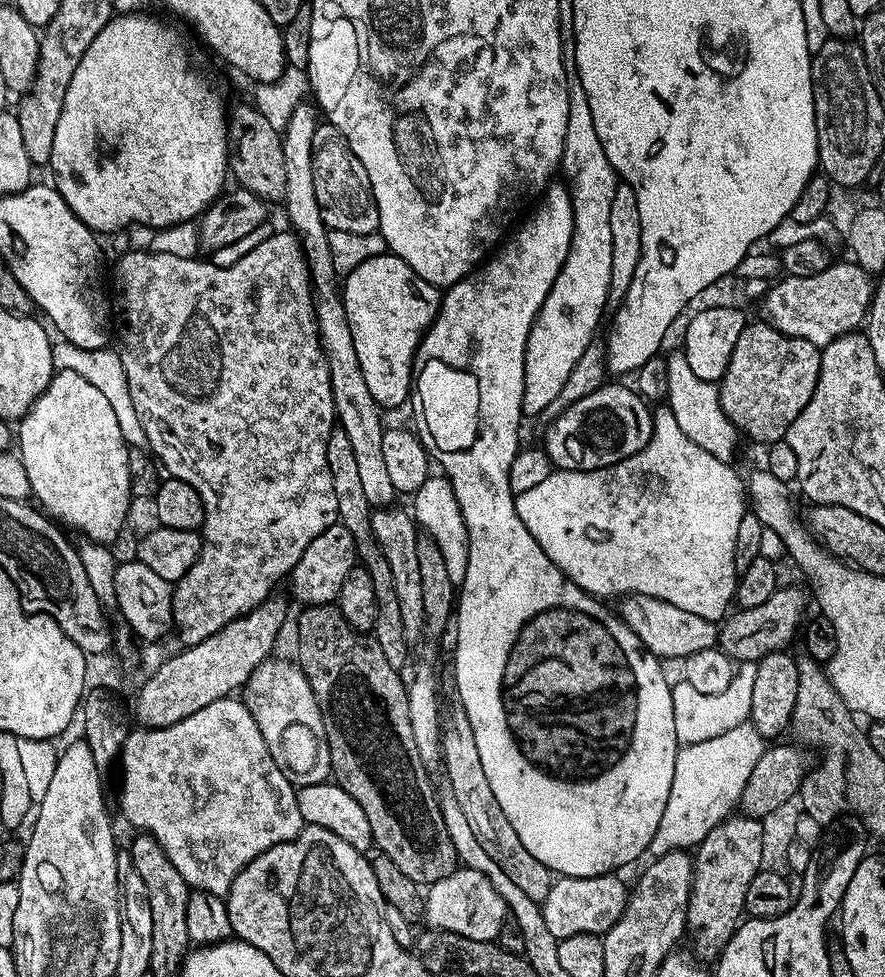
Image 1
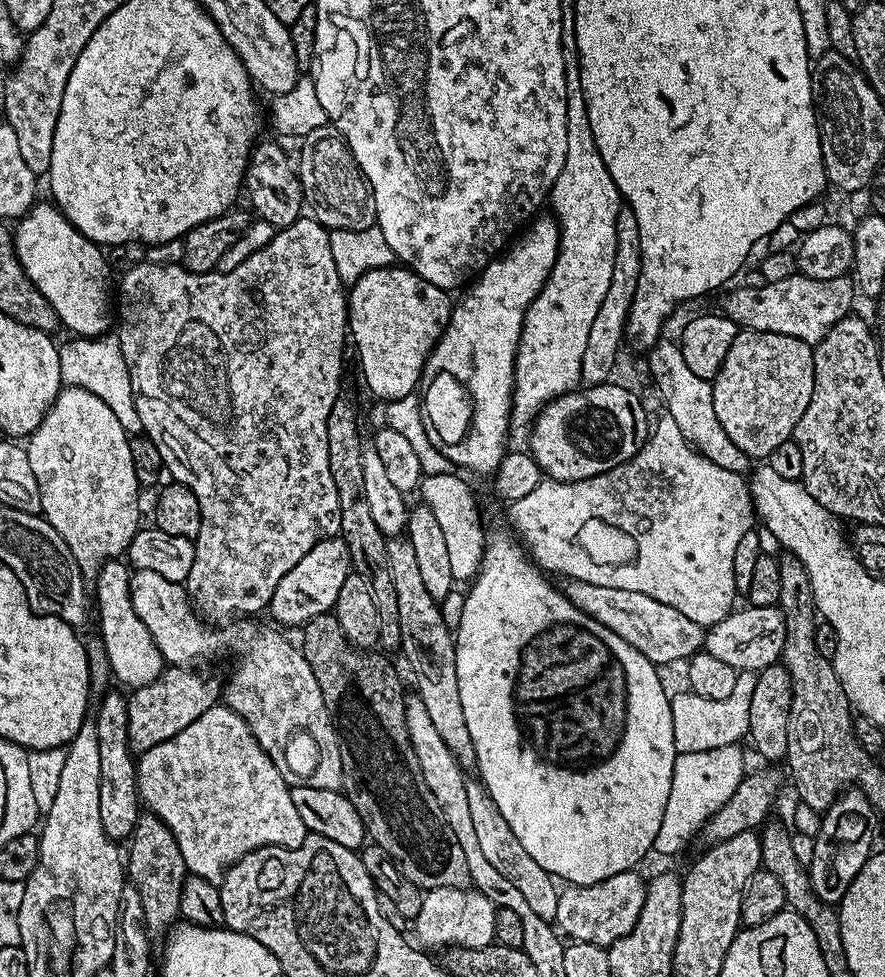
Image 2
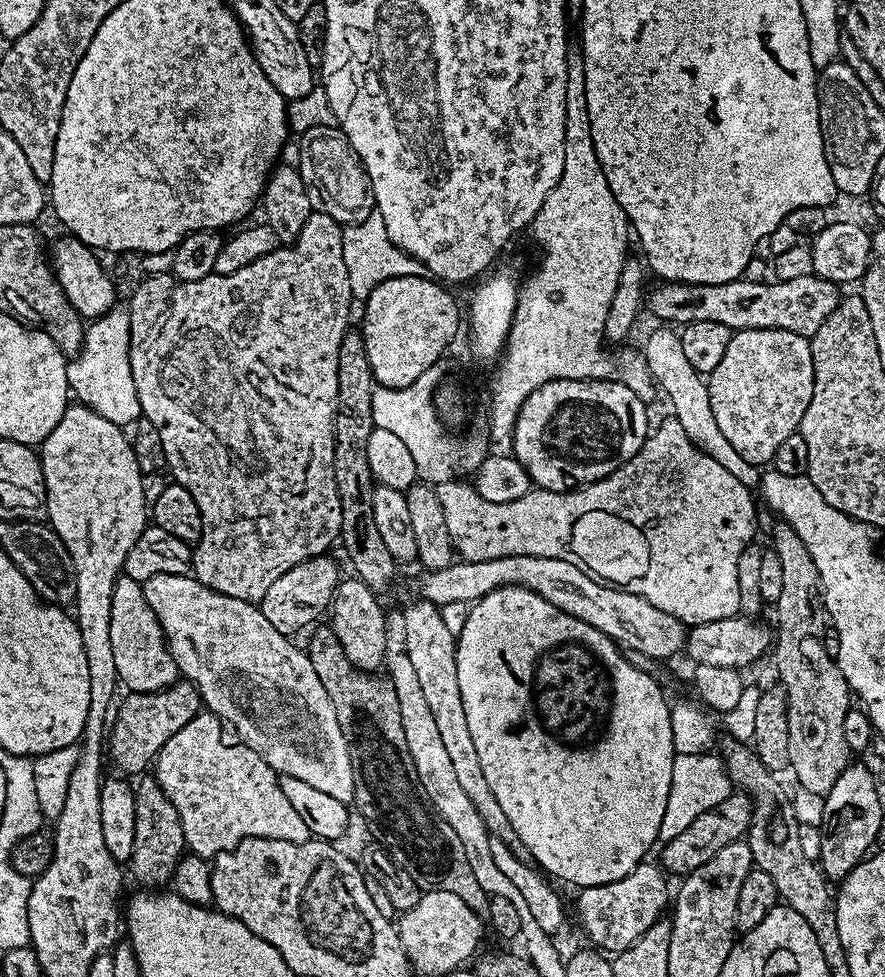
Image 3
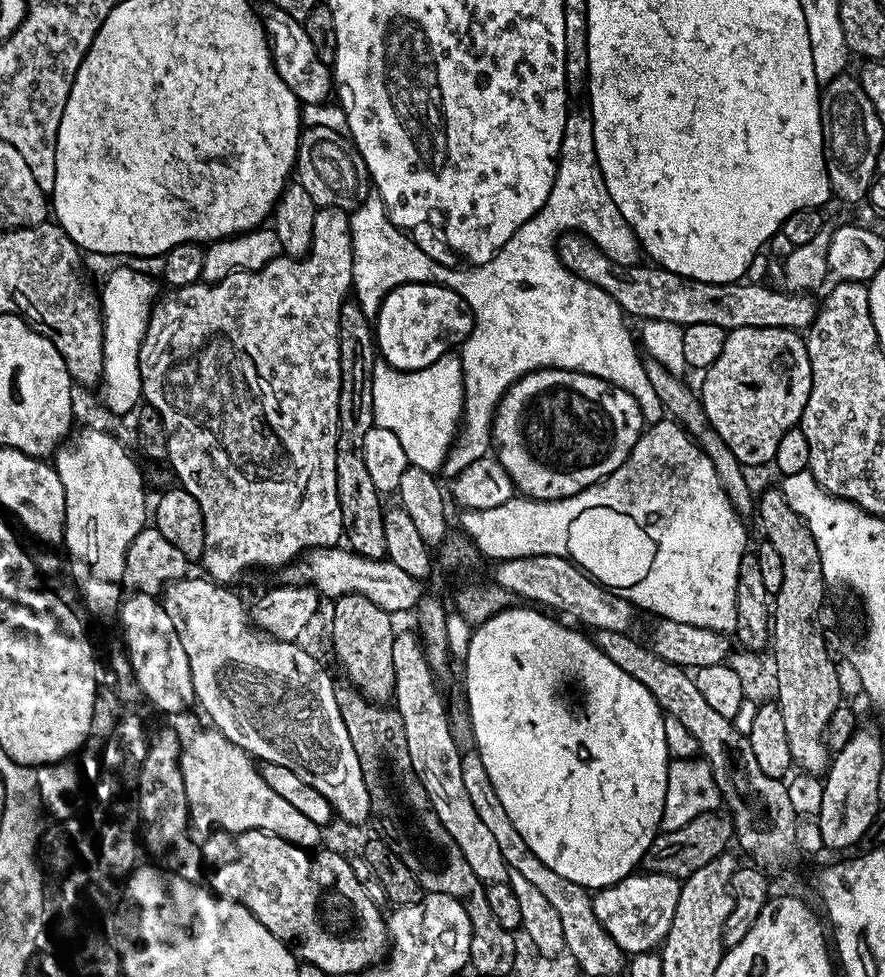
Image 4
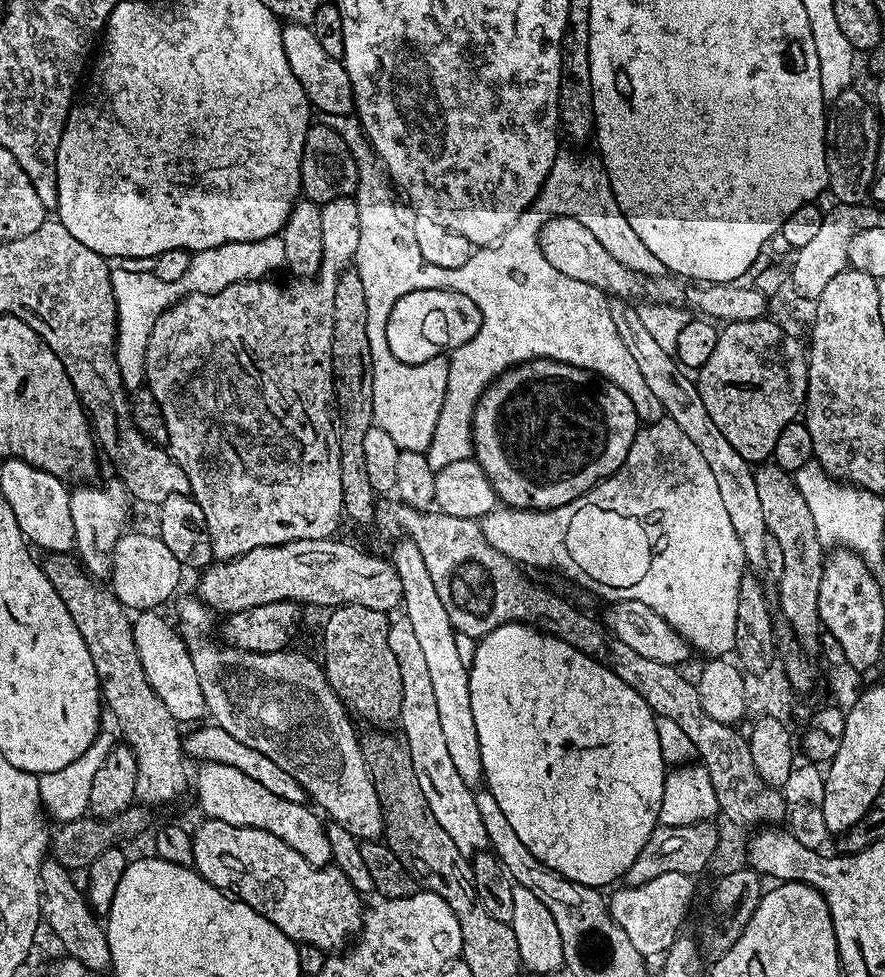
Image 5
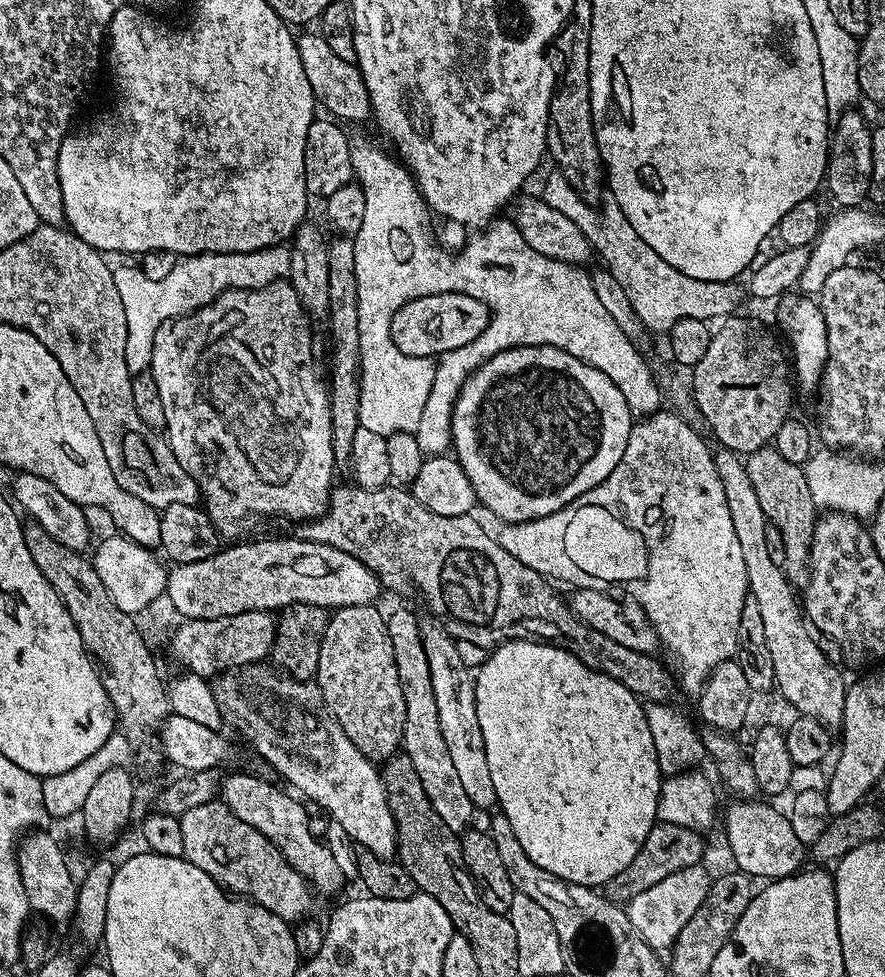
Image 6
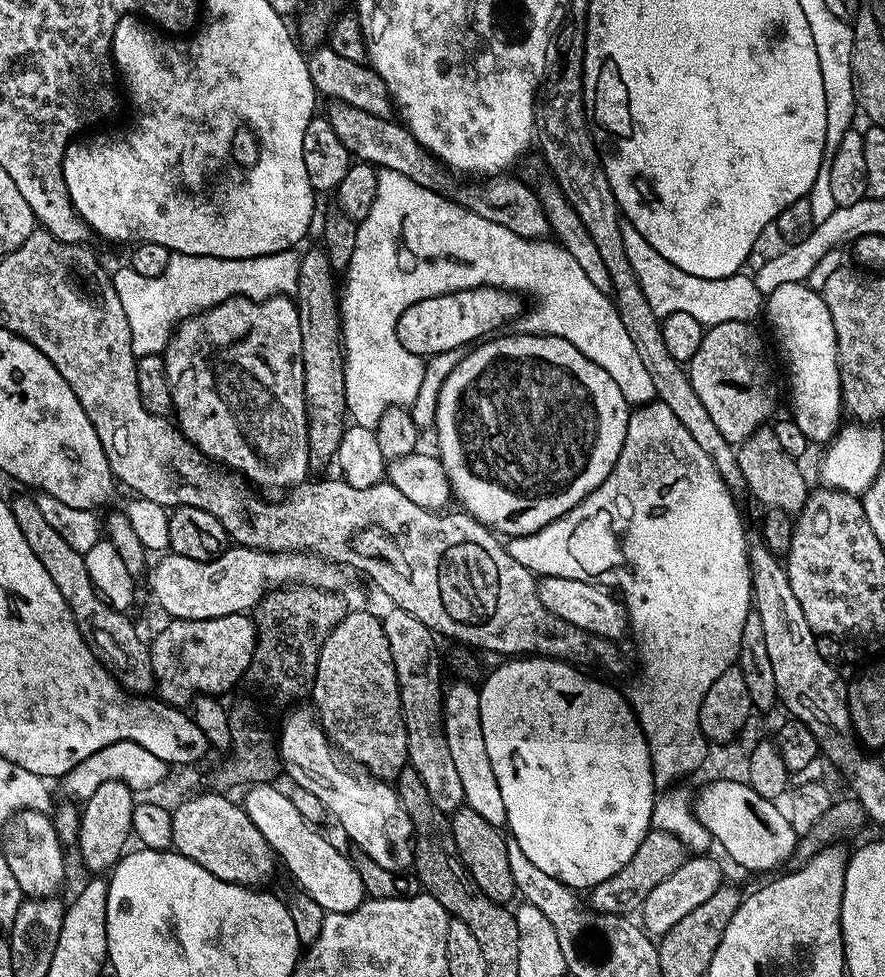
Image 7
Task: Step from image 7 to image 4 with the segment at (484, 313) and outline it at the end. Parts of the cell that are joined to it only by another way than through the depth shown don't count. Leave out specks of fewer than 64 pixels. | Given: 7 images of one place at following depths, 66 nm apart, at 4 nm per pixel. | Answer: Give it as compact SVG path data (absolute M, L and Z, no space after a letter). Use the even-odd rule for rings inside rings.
M403 284L386 294L380 303L380 309L374 317L374 335L376 347L383 363L399 371L418 371L430 366L437 358L450 352L448 344L460 346L471 334L474 317L464 300L450 288L443 284Z

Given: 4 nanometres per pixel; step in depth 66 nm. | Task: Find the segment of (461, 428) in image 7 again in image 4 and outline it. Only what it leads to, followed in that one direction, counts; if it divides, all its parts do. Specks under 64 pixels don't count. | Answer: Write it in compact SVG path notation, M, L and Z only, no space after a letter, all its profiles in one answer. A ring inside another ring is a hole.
M540 368L537 372L526 374L521 380L513 382L501 398L492 418L491 443L494 445L495 451L500 451L498 453L499 462L512 479L515 491L521 497L529 500L561 500L567 496L578 494L582 489L590 487L591 484L597 484L598 481L606 479L614 470L618 470L618 466L622 466L622 462L626 462L630 450L634 450L634 442L638 442L640 433L644 431L645 427L638 402L634 402L634 398L630 394L626 394L626 390L585 372L562 370L561 368Z

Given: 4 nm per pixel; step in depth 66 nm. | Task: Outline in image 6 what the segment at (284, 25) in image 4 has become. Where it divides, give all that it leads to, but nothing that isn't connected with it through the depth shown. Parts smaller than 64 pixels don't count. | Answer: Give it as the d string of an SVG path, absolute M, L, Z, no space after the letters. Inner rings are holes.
M308 30L303 37L297 39L296 49L302 62L302 70L306 70L306 82L310 82L312 96L316 99L321 109L325 108L329 117L337 121L356 120L352 122L364 122L360 120L369 119L372 116L372 103L370 94L366 90L364 76L359 68L351 60L338 58L330 46L326 46L326 38L322 38L319 31Z

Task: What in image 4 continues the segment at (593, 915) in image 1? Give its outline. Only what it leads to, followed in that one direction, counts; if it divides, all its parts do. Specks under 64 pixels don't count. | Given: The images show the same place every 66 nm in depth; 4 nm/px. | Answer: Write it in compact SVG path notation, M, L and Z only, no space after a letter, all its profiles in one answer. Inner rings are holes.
M641 871L622 878L608 888L599 889L593 895L592 905L598 922L614 938L618 947L626 954L650 952L663 945L666 934L670 934L670 922L674 922L674 910L678 907L681 881L675 876Z

